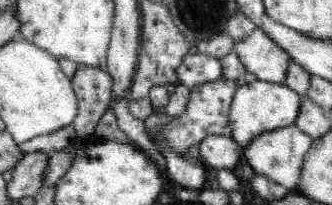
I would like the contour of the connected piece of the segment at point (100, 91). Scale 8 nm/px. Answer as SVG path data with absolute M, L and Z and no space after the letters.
M79 65L72 77L72 86L78 98L78 116L73 122L76 137L86 138L93 135L101 117L111 107L110 92L113 78L99 67Z

